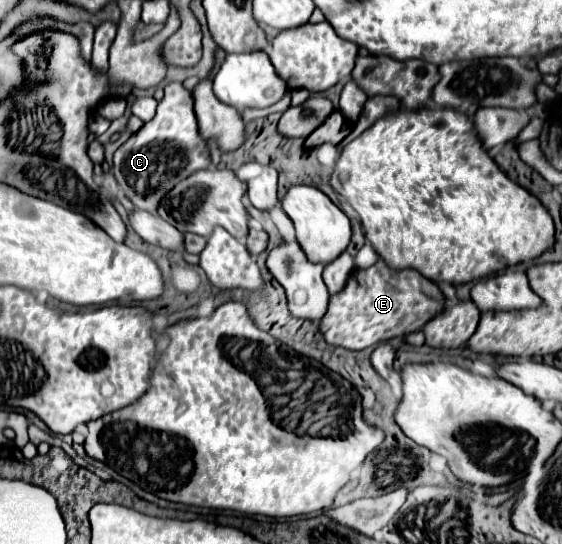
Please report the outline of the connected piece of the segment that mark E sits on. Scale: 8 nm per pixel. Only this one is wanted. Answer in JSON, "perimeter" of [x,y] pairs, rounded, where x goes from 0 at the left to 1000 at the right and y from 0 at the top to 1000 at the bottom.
{"perimeter":[[[673,476],[655,494],[630,494],[612,531],[587,542],[584,572],[569,590],[569,608],[587,634],[641,645],[747,605],[786,572],[790,553],[794,550],[772,517],[737,494],[694,494],[680,476]]]}

